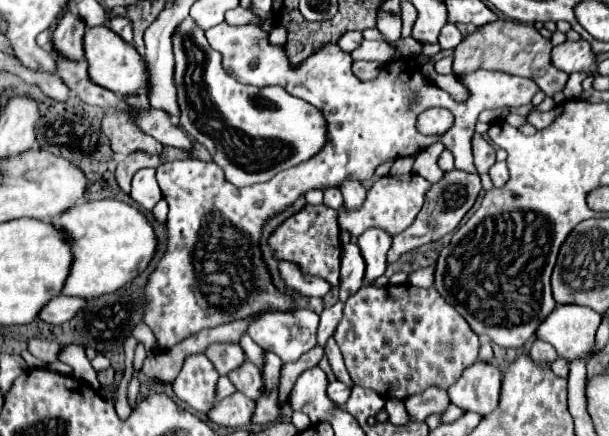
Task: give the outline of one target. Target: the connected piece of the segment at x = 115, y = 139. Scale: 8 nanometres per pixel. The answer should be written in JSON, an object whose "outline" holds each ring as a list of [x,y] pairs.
{"outline":[[[110,109],[108,115],[104,117],[102,131],[112,141],[112,151],[116,155],[124,157],[132,151],[146,151],[152,155],[162,153],[162,143],[156,143],[146,133],[140,133],[140,129],[136,125],[132,125],[132,121],[128,121],[128,117],[124,117],[122,113],[116,113],[114,109]]]}

